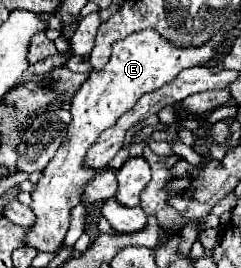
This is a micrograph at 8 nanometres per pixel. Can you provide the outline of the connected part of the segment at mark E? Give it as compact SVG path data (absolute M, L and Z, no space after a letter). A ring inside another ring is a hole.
M144 29L144 31L132 33L126 39L120 39L114 45L112 57L106 69L98 73L92 71L70 103L72 121L66 131L66 137L60 143L56 155L50 159L50 163L42 171L44 175L36 183L36 189L32 193L30 209L36 213L36 225L30 229L26 237L26 245L36 247L40 251L56 251L62 247L62 241L66 237L68 223L70 223L70 209L80 203L84 187L98 173L96 169L84 165L84 157L88 149L98 141L100 133L116 125L118 117L130 111L144 93L156 91L162 85L170 83L186 67L206 65L216 55L216 45L220 45L222 39L224 39L224 33L220 33L214 41L210 41L210 45L202 45L194 49L178 49L170 45L164 37L160 37L156 31Z

